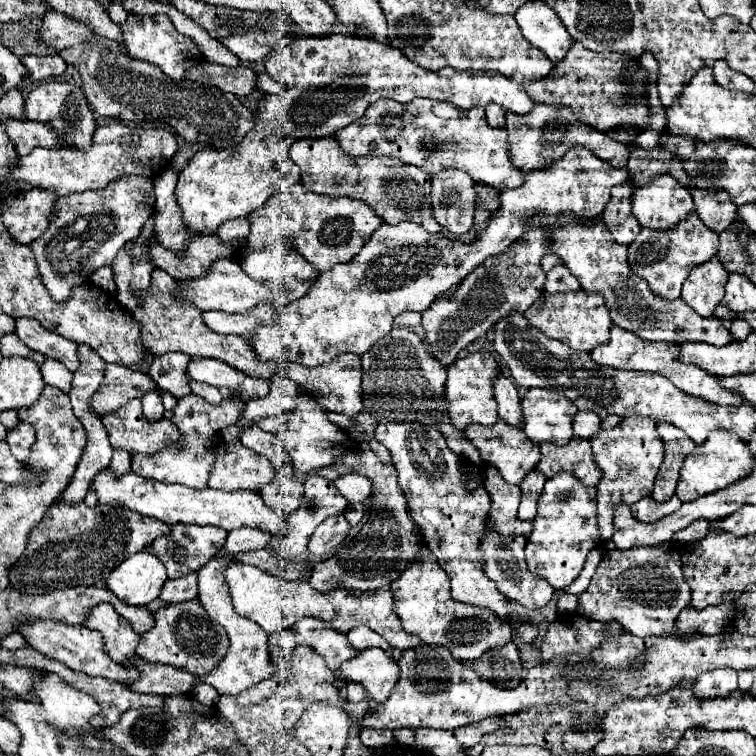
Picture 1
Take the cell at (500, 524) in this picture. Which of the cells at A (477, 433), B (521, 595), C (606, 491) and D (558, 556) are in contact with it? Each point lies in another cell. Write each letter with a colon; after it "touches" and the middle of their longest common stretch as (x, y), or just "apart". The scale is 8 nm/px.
A: touches (501, 475)
B: touches (495, 531)
C: apart
D: touches (532, 530)

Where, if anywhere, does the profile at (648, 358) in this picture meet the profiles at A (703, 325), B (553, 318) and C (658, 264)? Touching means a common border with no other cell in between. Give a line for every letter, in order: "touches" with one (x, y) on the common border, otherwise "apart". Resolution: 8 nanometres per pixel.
A: touches (644, 338)
B: touches (605, 341)
C: apart

